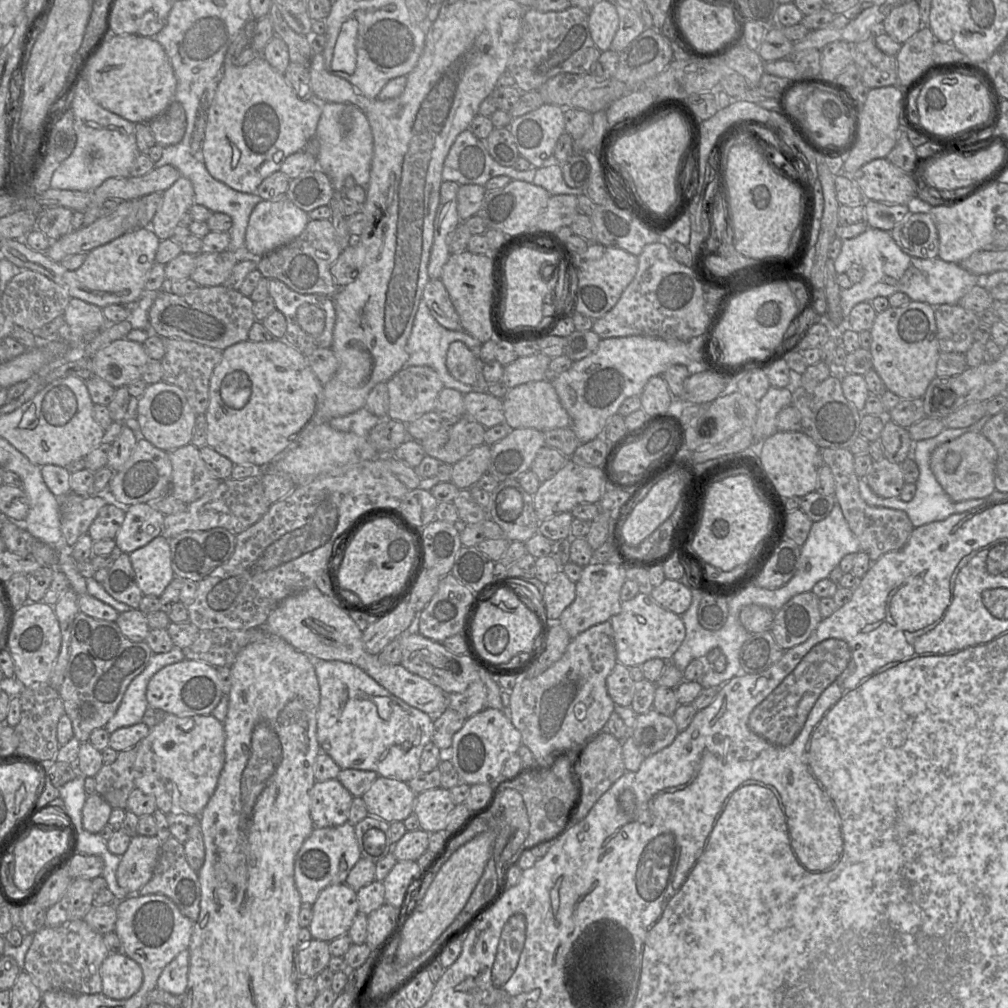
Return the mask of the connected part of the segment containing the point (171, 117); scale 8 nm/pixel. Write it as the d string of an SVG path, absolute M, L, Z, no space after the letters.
M174 100L168 108L148 122L156 144L163 148L179 143L186 129L186 115L182 105Z

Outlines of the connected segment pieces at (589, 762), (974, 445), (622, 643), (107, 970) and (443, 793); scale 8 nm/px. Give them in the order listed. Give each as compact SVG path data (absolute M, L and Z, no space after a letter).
M606 730L591 738L583 747L577 765L577 772L581 778L583 794L579 810L572 825L583 820L599 798L626 772L623 761L623 742Z
M968 432L937 446L930 457L930 468L943 490L954 501L986 498L995 490L997 451L981 432Z
M639 592L634 598L623 601L620 611L612 616L617 661L626 667L642 666L653 658L671 661L685 638L685 626L677 615L655 602L649 593Z
M122 952L110 953L100 968L102 993L112 999L128 999L141 987L143 970Z
M437 787L416 796L414 813L419 819L421 829L428 833L445 831L455 806L450 789Z

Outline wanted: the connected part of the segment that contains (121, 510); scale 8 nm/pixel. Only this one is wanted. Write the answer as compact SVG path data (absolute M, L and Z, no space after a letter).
M110 500L100 509L98 515L91 523L87 534L94 542L115 539L125 519L125 512L128 507Z

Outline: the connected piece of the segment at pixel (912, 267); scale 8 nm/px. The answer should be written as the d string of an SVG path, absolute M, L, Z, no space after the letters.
M871 227L854 238L842 240L841 251L834 260L837 274L845 273L852 264L861 265L864 275L850 288L841 288L840 303L845 326L851 309L860 302L871 302L879 296L888 298L894 293L902 292L912 301L924 302L933 307L940 304L958 304L958 301L982 279L957 263L946 262L938 257L922 259L910 256L899 248L889 231Z

